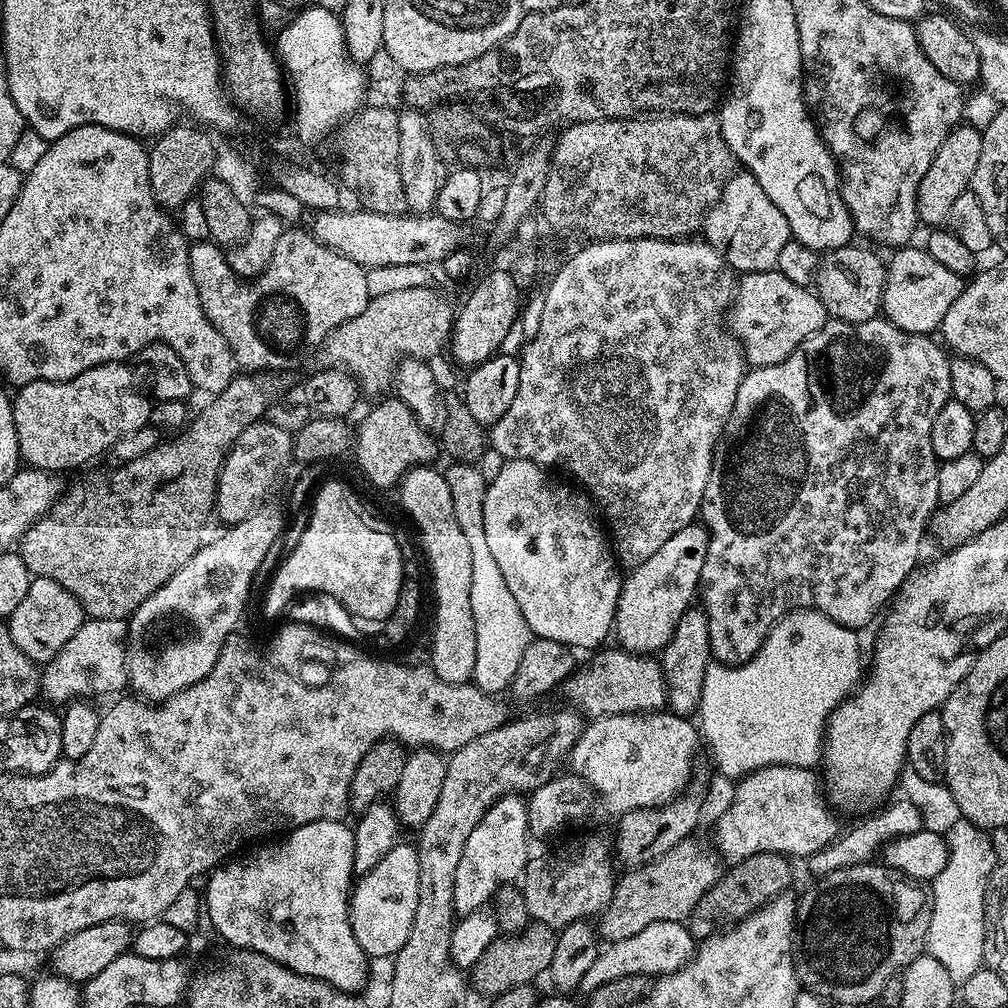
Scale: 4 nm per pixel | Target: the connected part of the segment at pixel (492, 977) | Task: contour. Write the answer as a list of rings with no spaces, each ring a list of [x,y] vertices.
[[[532,922],[515,936],[497,935],[496,941],[486,950],[486,954],[482,954],[482,958],[478,958],[478,962],[472,965],[471,987],[475,991],[477,988],[478,991],[485,992],[488,998],[493,998],[512,987],[536,982],[539,976],[543,977],[547,973],[553,961],[557,933],[555,928]]]

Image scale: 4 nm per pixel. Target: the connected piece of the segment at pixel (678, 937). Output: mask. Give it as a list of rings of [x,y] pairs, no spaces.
[[[681,921],[654,922],[654,926],[646,926],[646,930],[641,930],[639,934],[622,938],[622,942],[605,943],[591,963],[590,970],[583,975],[579,991],[584,994],[593,992],[598,990],[598,986],[606,986],[606,982],[622,978],[625,974],[642,974],[649,978],[669,976],[691,960],[693,955],[692,935]]]

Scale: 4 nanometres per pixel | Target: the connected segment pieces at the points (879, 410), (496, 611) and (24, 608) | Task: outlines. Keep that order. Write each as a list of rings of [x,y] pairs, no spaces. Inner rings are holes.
[[[883,318],[857,324],[829,319],[827,324],[814,330],[814,334],[803,340],[782,362],[745,371],[738,394],[734,394],[728,421],[724,423],[720,439],[716,441],[710,476],[706,478],[706,490],[702,494],[698,513],[708,530],[706,562],[702,562],[698,596],[701,601],[704,599],[702,607],[708,619],[710,650],[715,663],[746,663],[762,646],[776,621],[781,620],[786,613],[801,608],[811,608],[826,614],[842,626],[860,630],[863,624],[881,615],[882,609],[896,595],[902,582],[918,567],[920,543],[924,540],[924,532],[926,536],[929,531],[930,521],[941,503],[938,461],[934,446],[930,446],[930,430],[934,427],[938,410],[942,410],[942,406],[952,399],[949,353],[932,339],[931,335],[922,332],[902,330]]]
[[[452,462],[447,466],[449,468],[445,467],[443,473],[450,488],[450,498],[454,498],[454,514],[458,518],[458,526],[462,526],[462,534],[466,534],[466,542],[470,545],[470,610],[474,610],[474,630],[478,638],[471,683],[483,692],[500,694],[503,688],[505,691],[511,685],[514,670],[518,670],[518,661],[522,658],[522,650],[526,650],[533,635],[528,629],[526,618],[522,618],[522,610],[518,610],[518,602],[514,602],[514,594],[510,594],[510,586],[506,586],[506,578],[502,578],[502,569],[490,555],[490,545],[486,542],[486,476],[479,472],[476,464]]]
[[[33,576],[30,590],[26,590],[22,603],[7,617],[6,623],[14,646],[18,646],[18,650],[22,650],[29,660],[43,666],[60,653],[62,646],[66,646],[74,634],[78,634],[85,619],[84,607],[74,594],[70,594],[70,590],[58,586],[58,582],[50,578]]]

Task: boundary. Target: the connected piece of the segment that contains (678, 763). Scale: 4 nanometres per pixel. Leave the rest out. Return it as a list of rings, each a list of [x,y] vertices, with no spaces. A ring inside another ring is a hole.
[[[667,710],[602,716],[593,719],[580,733],[570,753],[570,768],[589,785],[599,799],[600,796],[604,799],[605,806],[615,814],[658,808],[676,799],[689,787],[692,759],[696,756],[696,740],[698,744],[697,725],[689,717],[675,716]]]

